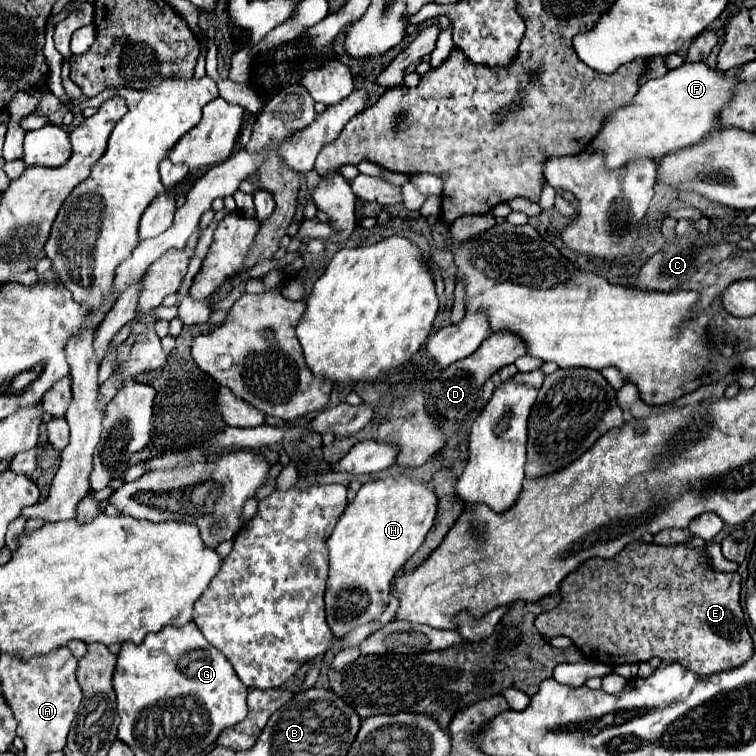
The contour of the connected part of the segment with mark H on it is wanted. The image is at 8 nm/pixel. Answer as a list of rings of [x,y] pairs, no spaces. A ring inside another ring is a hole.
[[[404,474],[366,482],[346,506],[326,546],[330,576],[326,584],[326,622],[336,638],[378,618],[390,600],[390,584],[408,558],[422,546],[436,516],[434,490]]]

